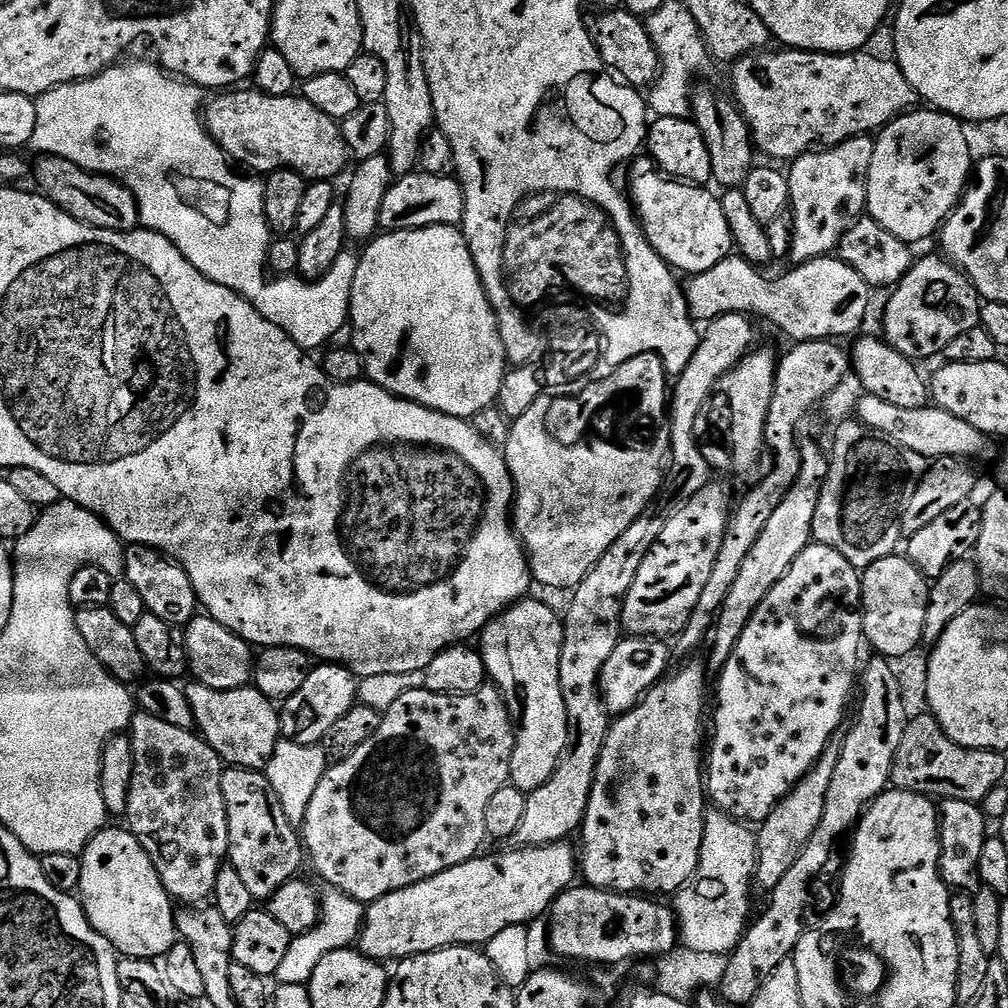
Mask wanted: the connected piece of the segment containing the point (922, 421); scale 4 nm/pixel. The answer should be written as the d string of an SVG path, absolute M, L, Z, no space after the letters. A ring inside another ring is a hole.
M865 394L858 402L854 416L872 432L887 436L898 446L906 446L906 450L914 450L914 454L922 454L929 462L951 459L976 462L979 456L991 450L993 444L983 432L970 426L970 422L962 422L962 418L935 406L905 410L902 406L894 406L890 402L882 402L882 398Z

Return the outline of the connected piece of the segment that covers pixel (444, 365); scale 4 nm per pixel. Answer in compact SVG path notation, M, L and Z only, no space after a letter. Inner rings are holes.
M443 224L429 228L409 228L406 232L384 232L377 235L365 248L368 249L359 253L358 274L354 274L352 311L350 313L353 330L352 348L358 354L358 358L362 358L365 377L373 384L385 388L390 394L399 396L401 400L413 400L415 404L421 404L447 416L471 418L477 416L484 408L493 407L499 401L504 373L509 371L510 365L506 350L502 346L502 334L498 330L496 312L486 298L486 290L482 286L480 275L474 266L474 258L470 254L470 246L466 242L463 231L451 224Z

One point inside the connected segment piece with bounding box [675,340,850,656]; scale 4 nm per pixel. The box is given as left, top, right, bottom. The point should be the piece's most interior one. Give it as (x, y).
(811, 370)

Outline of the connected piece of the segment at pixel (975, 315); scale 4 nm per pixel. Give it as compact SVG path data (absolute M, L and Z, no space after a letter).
M943 255L924 256L915 261L912 269L891 289L884 308L883 339L890 347L913 362L939 357L966 330L980 323L982 297L965 272L961 272Z

